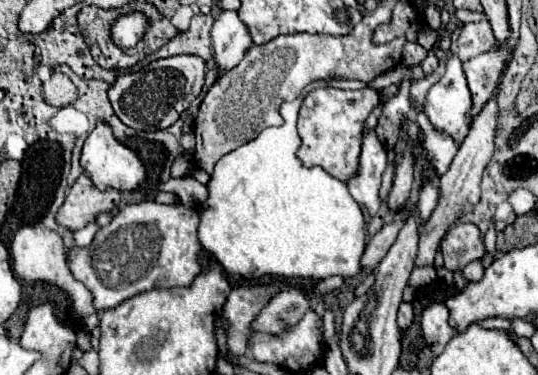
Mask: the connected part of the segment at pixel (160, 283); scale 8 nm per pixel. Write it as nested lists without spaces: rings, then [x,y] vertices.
[[[139,202],[123,206],[113,220],[99,228],[91,248],[71,246],[65,256],[73,278],[83,282],[93,294],[93,306],[103,312],[117,308],[121,302],[153,290],[189,286],[201,272],[197,240],[199,212],[195,208],[165,206],[157,202]]]

